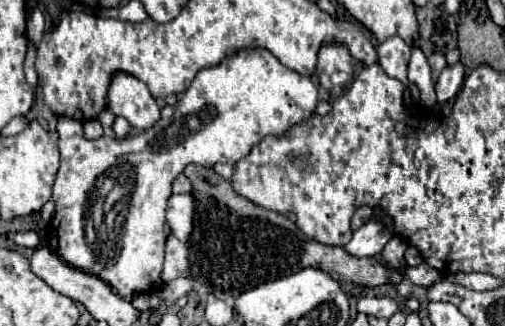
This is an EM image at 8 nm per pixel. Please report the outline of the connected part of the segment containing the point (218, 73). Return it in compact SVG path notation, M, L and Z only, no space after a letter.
M241 48L229 54L217 66L201 70L193 84L187 88L185 96L177 102L175 114L171 120L159 120L151 128L129 136L123 140L117 138L99 138L85 140L83 124L73 118L59 118L59 150L61 150L61 168L53 186L55 214L51 218L55 252L73 268L91 272L103 282L119 284L119 292L127 294L133 284L133 294L159 292L163 288L161 272L165 258L165 240L167 240L167 200L173 194L171 182L183 172L189 162L205 162L205 168L215 164L235 164L245 158L253 146L257 146L265 136L285 136L295 124L303 124L317 106L317 88L311 78L297 74L295 70L283 66L269 50L265 48Z

